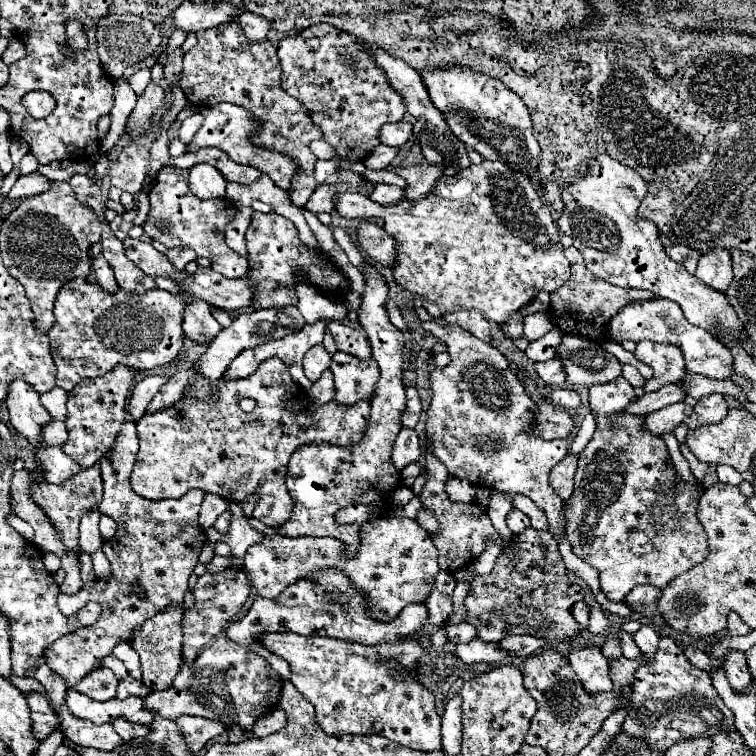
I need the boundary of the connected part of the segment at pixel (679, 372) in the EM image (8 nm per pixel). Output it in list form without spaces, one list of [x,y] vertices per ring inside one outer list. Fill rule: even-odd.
[[[638,342],[634,354],[638,360],[648,364],[654,370],[654,378],[644,384],[646,392],[656,392],[664,384],[680,380],[686,372],[683,354],[677,346]],[[672,372],[676,372],[676,378],[672,376]]]

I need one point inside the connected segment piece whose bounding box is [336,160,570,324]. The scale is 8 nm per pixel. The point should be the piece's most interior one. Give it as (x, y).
(483, 239)

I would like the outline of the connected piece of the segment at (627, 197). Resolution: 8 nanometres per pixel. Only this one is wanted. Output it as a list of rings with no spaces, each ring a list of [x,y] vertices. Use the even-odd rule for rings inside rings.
[[[600,156],[592,162],[588,174],[566,186],[562,192],[564,212],[558,220],[560,230],[574,238],[574,246],[584,256],[586,268],[616,286],[650,290],[660,298],[668,298],[680,304],[686,320],[700,328],[722,324],[724,330],[738,338],[742,326],[724,294],[708,290],[696,276],[688,274],[686,268],[666,254],[656,224],[638,220],[636,210],[646,196],[644,180],[628,166],[616,162],[610,156]]]

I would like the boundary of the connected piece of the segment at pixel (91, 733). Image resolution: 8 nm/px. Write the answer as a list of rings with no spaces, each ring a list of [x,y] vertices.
[[[64,706],[64,710],[60,710],[58,716],[60,716],[66,738],[78,746],[92,746],[98,750],[114,750],[116,744],[122,744],[122,738],[112,730],[110,724],[98,726],[88,720],[78,720],[70,714],[70,710],[66,706]]]

